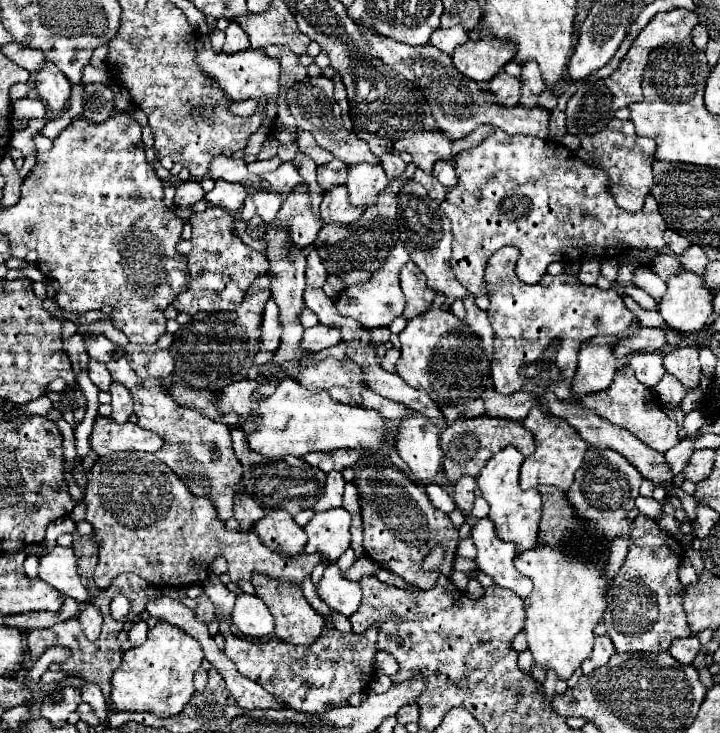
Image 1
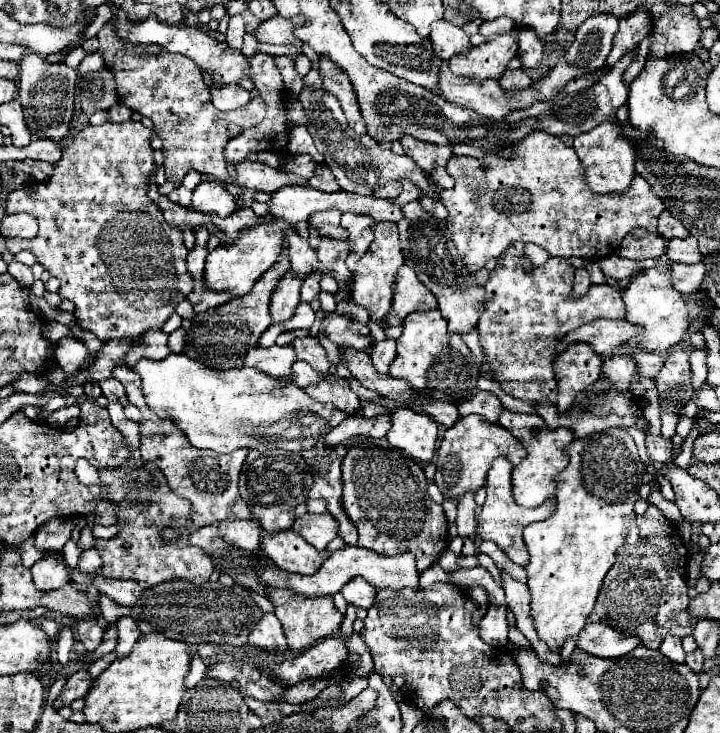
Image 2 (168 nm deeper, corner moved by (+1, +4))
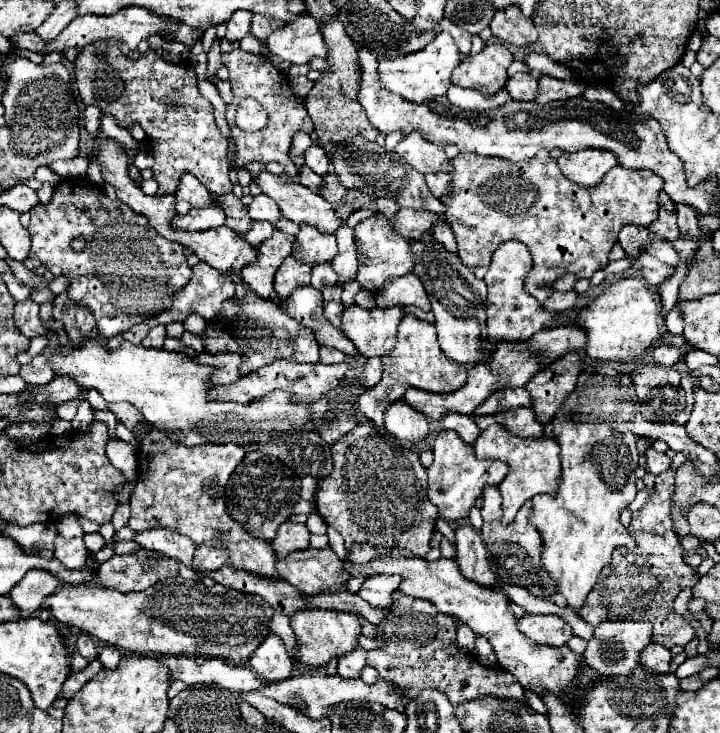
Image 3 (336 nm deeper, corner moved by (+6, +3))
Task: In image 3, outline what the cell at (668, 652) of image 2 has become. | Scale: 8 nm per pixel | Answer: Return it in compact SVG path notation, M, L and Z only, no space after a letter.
M652 642L642 652L640 664L656 674L664 674L664 672L670 672L670 660L672 660L672 652L666 646Z

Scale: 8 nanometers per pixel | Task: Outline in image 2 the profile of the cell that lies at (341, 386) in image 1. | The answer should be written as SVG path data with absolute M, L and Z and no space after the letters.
M273 345L269 349L251 347L243 361L245 367L255 367L273 379L289 377L293 363L295 363L295 351L289 345L287 347Z

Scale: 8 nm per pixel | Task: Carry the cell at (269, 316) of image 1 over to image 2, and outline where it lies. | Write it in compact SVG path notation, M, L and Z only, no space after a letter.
M289 269L281 277L275 293L271 295L271 317L273 319L291 319L293 317L293 313L299 305L301 283L303 283L303 279L293 269Z

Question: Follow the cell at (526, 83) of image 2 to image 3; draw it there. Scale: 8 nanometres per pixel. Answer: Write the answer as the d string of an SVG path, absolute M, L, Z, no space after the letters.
M520 72L508 78L506 90L514 100L534 100L536 90L538 90L538 80L526 72Z

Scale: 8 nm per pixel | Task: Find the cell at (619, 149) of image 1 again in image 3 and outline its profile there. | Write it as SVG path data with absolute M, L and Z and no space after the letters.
M586 148L578 152L564 152L558 158L558 166L566 178L580 186L598 186L602 178L618 164L614 152Z

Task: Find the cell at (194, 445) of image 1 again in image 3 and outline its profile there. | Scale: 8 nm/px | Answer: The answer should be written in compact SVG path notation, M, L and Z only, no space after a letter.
M136 426L136 430L132 432L138 438L136 454L138 454L139 476L132 502L130 502L132 514L128 520L128 528L132 528L134 532L142 532L142 530L154 530L156 526L162 526L162 528L170 528L182 536L188 536L194 544L204 544L204 542L218 538L230 550L229 566L236 566L236 568L242 568L242 570L248 570L248 572L254 572L254 574L266 576L266 578L280 578L274 568L274 550L270 550L270 542L250 536L250 532L242 530L238 520L230 518L228 510L226 510L224 488L226 488L226 482L228 482L230 474L234 472L234 468L246 456L244 448L240 448L236 444L200 444L186 447L178 444L166 432L160 432L152 426L148 426L148 432L140 432L140 430L142 430L142 426Z

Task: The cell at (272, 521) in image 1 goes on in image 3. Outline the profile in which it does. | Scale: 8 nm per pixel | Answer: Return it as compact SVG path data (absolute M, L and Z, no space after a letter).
M332 548L294 550L286 558L276 558L276 570L302 594L344 590L344 582L348 580L342 572L342 562Z

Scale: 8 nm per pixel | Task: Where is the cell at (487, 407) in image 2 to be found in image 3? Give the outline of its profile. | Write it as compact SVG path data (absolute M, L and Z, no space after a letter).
M514 408L502 414L486 414L486 416L476 416L472 414L472 420L478 424L480 430L486 430L490 424L500 422L508 426L508 430L516 436L522 438L542 438L544 436L544 426L534 418L534 410L530 408Z

